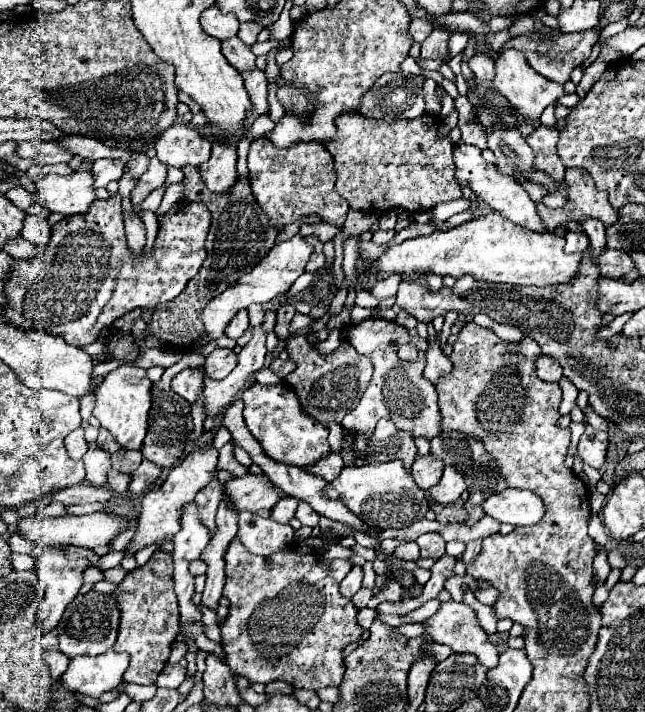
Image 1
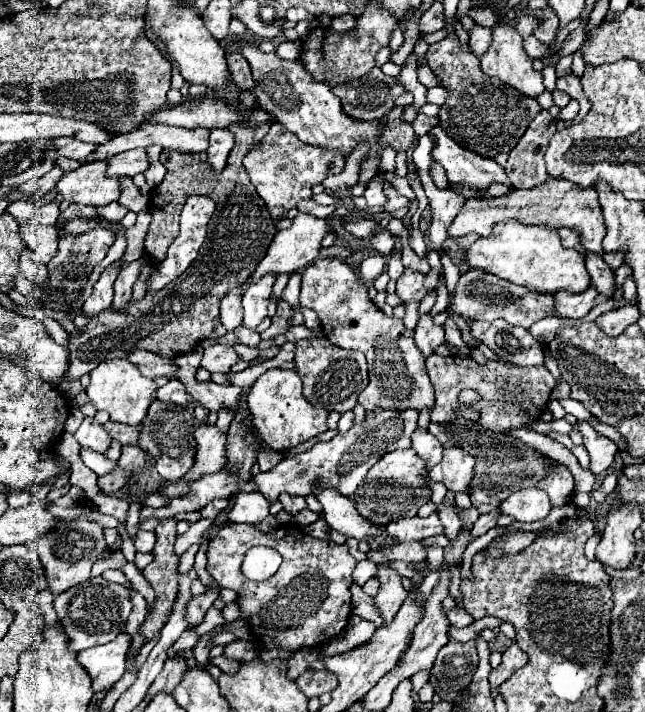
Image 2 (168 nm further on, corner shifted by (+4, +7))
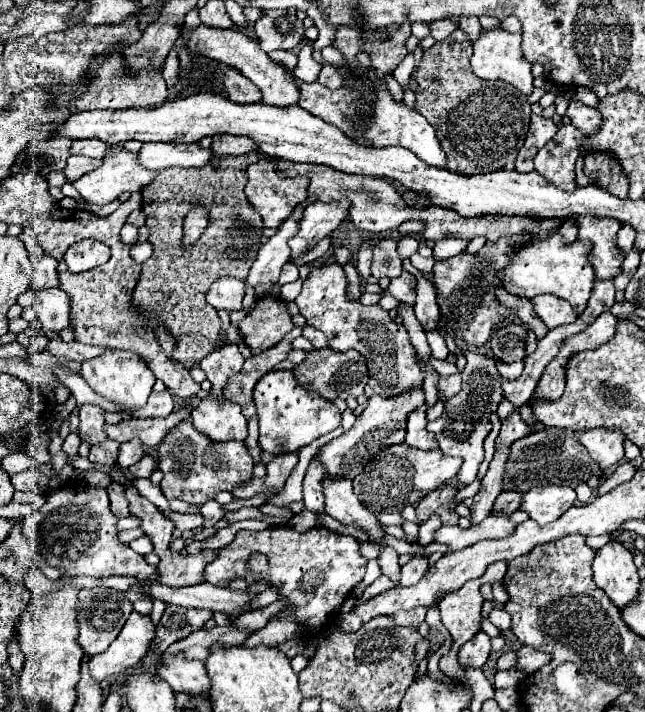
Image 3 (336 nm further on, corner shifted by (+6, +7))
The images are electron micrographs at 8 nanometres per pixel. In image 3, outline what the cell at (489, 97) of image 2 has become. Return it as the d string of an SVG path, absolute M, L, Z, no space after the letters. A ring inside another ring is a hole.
M456 30L446 40L424 52L416 72L420 94L416 108L436 128L442 150L448 156L448 170L476 174L496 172L514 162L530 124L528 96L498 80L482 80L470 70L472 44L464 32Z

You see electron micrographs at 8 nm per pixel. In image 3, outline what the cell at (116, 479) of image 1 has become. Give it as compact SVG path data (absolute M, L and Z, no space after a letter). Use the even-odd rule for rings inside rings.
M68 434L68 438L64 440L64 444L62 444L62 450L70 456L70 458L76 458L78 456L78 446L80 446L80 438L78 438L78 434Z

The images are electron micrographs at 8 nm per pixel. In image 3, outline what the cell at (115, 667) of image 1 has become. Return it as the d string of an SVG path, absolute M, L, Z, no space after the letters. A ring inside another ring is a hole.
M132 614L124 624L118 638L96 656L90 656L88 666L94 680L104 682L112 676L122 674L126 668L134 666L138 660L144 658L150 640L154 638L154 624L150 616Z

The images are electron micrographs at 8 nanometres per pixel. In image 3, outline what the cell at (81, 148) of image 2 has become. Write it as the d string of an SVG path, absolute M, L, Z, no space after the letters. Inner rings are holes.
M90 138L90 140L76 140L70 146L70 154L80 154L80 156L90 156L90 158L104 158L106 144Z

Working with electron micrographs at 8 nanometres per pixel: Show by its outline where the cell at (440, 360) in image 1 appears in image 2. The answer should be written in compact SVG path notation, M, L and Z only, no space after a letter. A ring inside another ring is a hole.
M430 314L420 316L416 326L416 346L424 356L432 356L434 348L438 348L444 342L444 326L434 324Z

